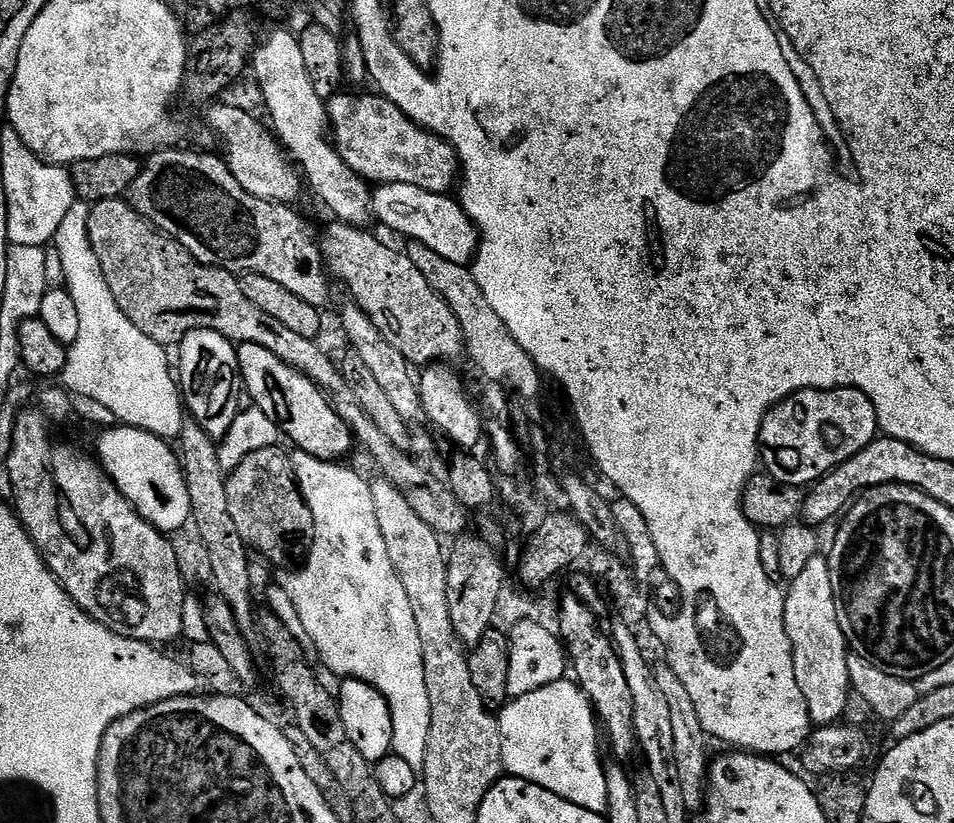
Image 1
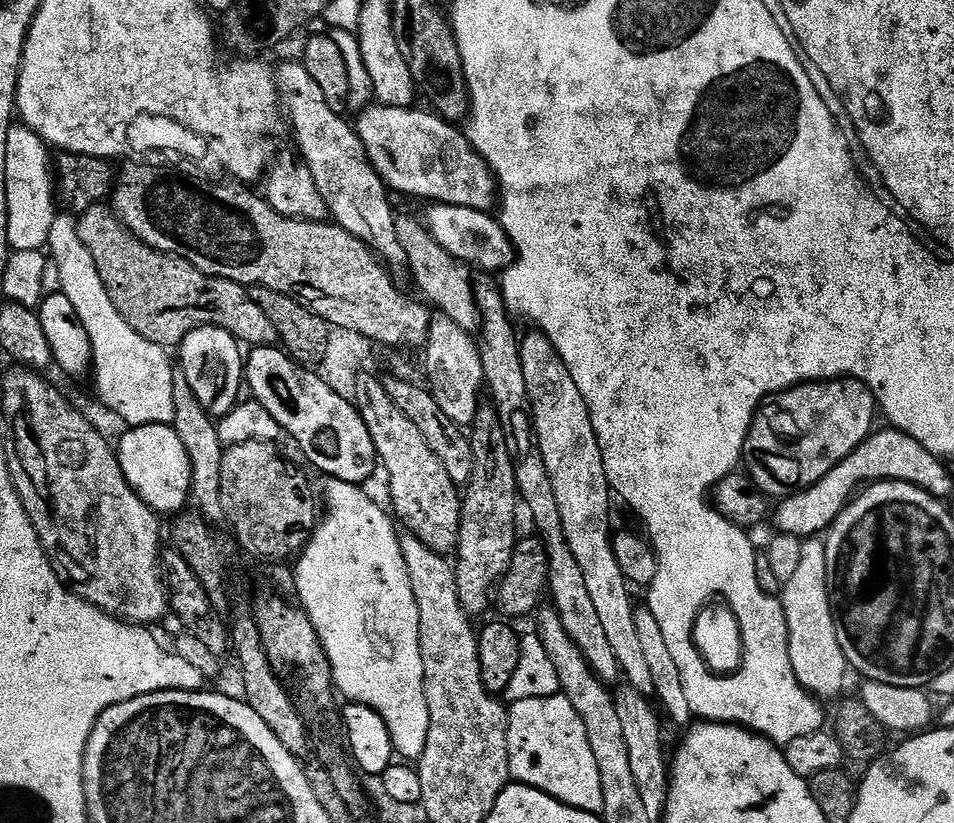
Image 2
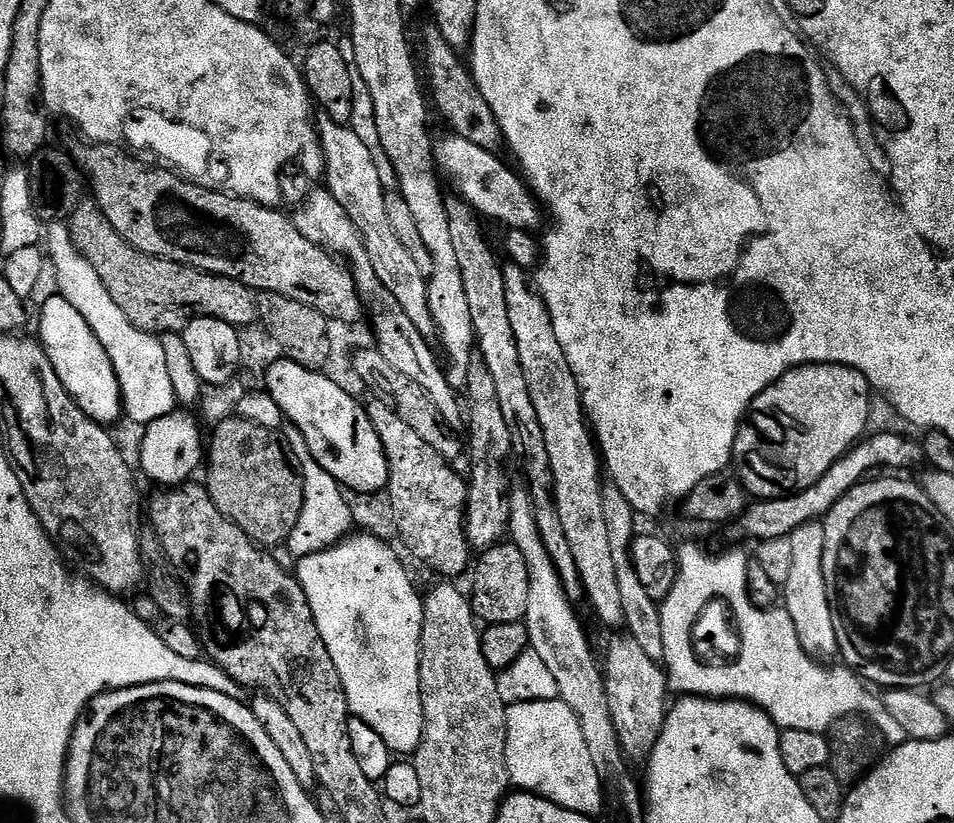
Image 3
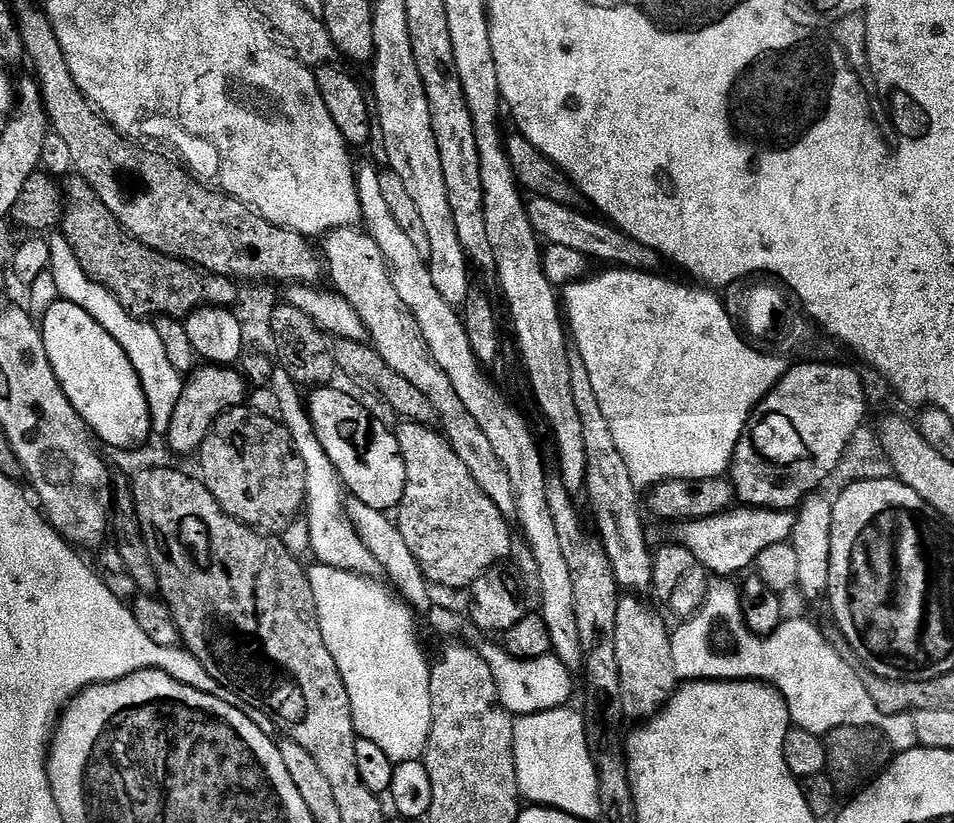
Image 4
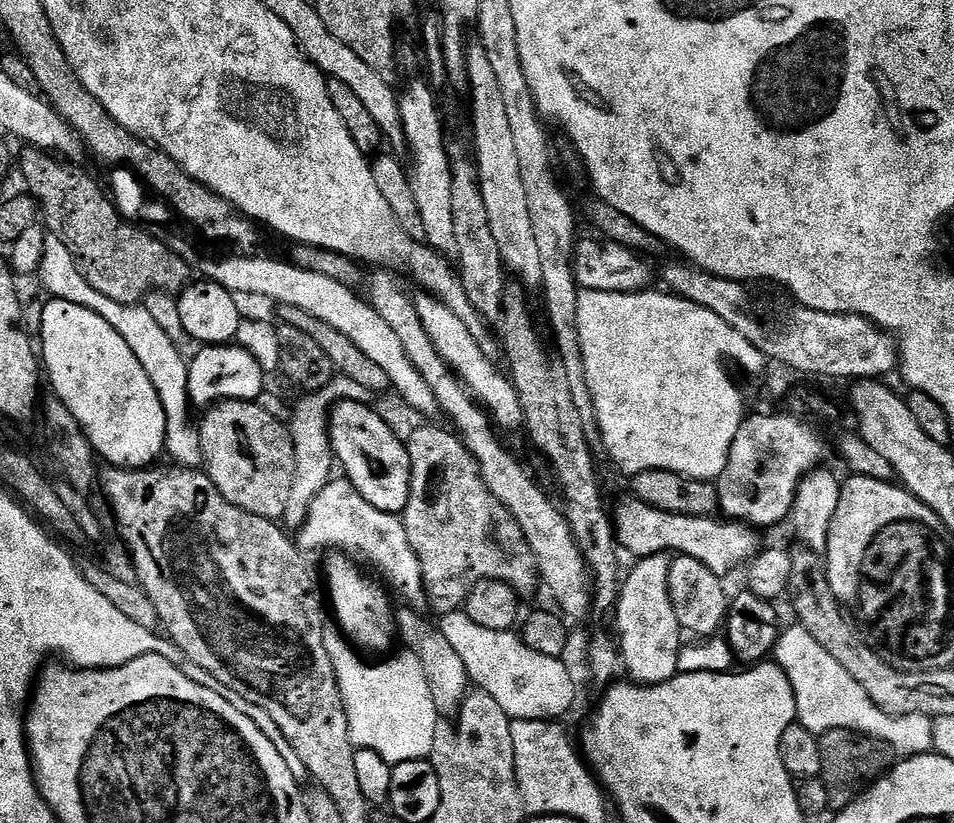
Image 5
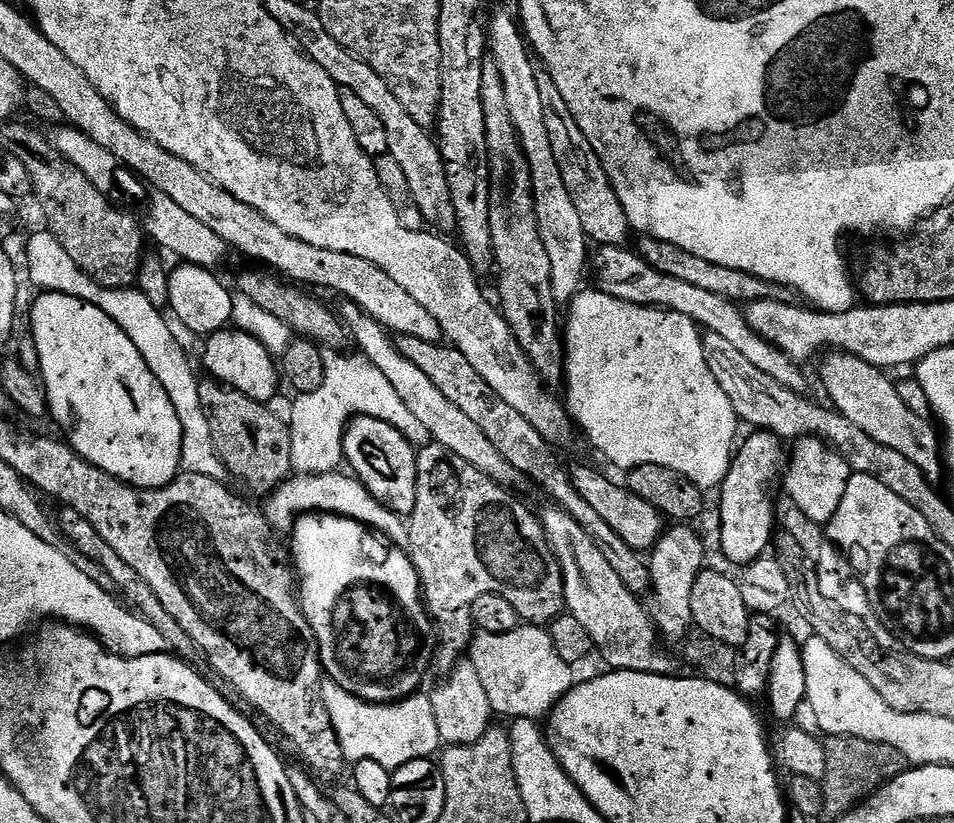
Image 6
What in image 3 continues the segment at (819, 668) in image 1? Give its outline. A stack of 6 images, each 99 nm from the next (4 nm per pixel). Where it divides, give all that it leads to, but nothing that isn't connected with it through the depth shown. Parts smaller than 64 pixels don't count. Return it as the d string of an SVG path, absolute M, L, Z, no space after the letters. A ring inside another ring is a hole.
M823 523L807 524L798 530L794 530L791 536L794 542L794 559L790 582L782 585L782 607L785 612L790 614L794 622L794 630L798 630L798 638L808 655L817 662L828 662L833 655L839 653L838 638L834 630L834 616L830 606L830 598L826 590L826 578L824 577L824 551L826 550L826 530Z

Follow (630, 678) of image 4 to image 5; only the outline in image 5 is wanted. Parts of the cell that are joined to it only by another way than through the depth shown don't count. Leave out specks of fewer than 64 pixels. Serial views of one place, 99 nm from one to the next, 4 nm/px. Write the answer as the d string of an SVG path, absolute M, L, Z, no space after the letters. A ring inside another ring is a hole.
M646 556L635 561L623 577L616 601L614 617L618 632L618 651L622 668L633 681L641 686L661 684L672 680L680 672L682 629L680 619L670 598L670 566L673 557Z

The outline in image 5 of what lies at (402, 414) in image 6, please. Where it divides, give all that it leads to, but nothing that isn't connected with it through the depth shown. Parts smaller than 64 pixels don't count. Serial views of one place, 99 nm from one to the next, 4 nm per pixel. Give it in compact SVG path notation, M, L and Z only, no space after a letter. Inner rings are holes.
M336 378L321 392L305 395L300 398L304 400L297 402L296 413L293 414L292 420L290 419L290 431L294 442L294 478L296 481L294 490L290 494L290 506L286 506L286 514L283 518L283 523L289 529L297 530L304 526L307 522L308 508L314 502L315 496L333 479L334 453L330 435L330 409L341 400L364 402L369 399L369 396L370 393L362 386L358 386L358 382Z

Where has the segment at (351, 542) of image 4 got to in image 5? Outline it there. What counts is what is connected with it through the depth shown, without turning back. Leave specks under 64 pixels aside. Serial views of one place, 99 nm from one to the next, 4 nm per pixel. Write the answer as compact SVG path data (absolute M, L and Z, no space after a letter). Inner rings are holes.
M407 604L395 607L395 624L397 637L405 643L405 649L415 654L422 665L422 680L426 692L432 695L432 704L440 712L455 714L460 711L461 703L470 691L468 685L468 668L460 657L460 652L448 641L444 632L439 632L432 624L427 624L424 617L415 608Z

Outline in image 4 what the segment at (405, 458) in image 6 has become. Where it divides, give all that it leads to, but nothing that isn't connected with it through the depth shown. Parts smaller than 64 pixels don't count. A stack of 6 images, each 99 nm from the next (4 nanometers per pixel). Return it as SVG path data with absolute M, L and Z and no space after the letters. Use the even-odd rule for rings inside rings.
M320 386L306 405L322 449L355 499L384 513L399 509L406 490L406 462L395 431L375 420L354 397L337 386Z

